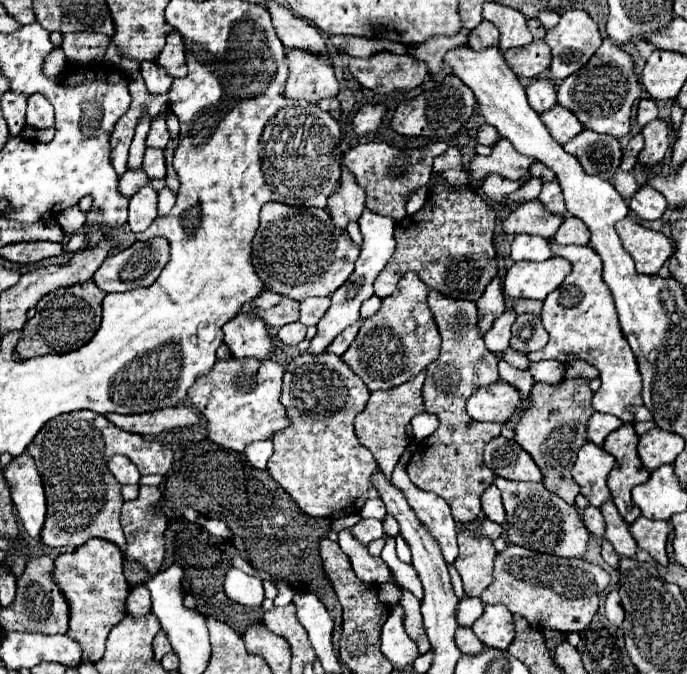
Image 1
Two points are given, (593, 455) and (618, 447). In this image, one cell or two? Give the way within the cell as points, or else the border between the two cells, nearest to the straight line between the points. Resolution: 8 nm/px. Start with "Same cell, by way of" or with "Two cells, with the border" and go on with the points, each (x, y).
Two cells, with the border (603, 446), (604, 450), (615, 458), (615, 466), (607, 477), (611, 499)

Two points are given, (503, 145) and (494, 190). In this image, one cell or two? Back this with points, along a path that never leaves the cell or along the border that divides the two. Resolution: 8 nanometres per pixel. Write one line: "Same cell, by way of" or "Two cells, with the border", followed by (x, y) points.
Two cells, with the border (478, 185), (481, 181), (484, 181), (488, 174), (497, 174), (513, 181), (524, 179)

